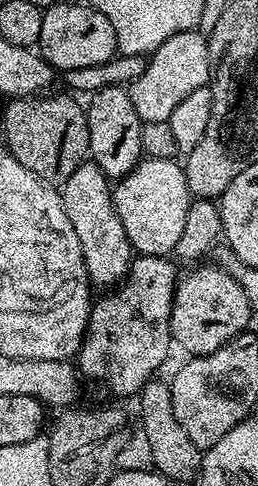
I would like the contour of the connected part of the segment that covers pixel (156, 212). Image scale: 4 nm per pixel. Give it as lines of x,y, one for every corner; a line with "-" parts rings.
142,157
137,167
112,187
112,196
115,212
122,221
132,249
138,255
173,254
175,244
179,244
191,201
187,176
180,161

